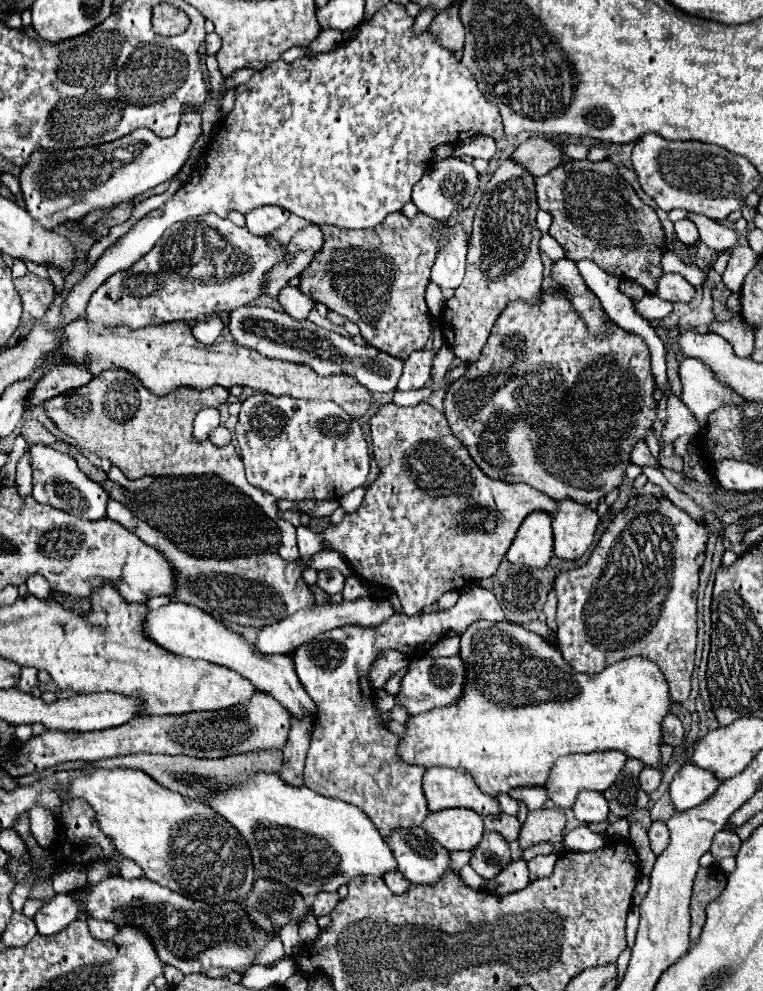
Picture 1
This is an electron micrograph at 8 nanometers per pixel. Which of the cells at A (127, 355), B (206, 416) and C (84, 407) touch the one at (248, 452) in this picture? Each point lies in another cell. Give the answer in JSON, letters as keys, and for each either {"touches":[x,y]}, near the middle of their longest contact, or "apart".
{"A":{"touches":[310,400]},"B":"apart","C":{"touches":[253,485]}}

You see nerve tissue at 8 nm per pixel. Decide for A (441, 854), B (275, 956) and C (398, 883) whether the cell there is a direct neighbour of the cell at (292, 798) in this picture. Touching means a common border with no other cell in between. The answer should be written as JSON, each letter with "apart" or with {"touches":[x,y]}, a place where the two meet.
{"A":{"touches":[391,852]},"B":"apart","C":{"touches":[387,871]}}

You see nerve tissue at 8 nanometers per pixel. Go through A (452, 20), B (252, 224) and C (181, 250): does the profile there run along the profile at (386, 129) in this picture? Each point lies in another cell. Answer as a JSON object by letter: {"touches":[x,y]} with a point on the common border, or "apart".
{"A":{"touches":[440,44]},"B":{"touches":[270,204]},"C":{"touches":[148,251]}}

